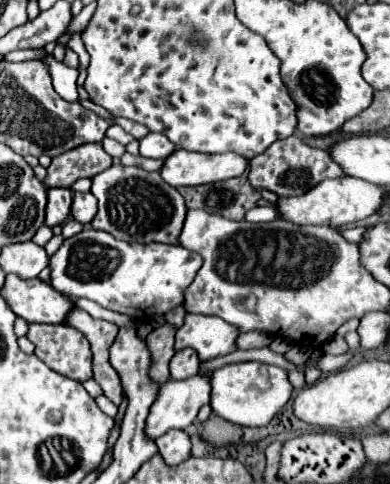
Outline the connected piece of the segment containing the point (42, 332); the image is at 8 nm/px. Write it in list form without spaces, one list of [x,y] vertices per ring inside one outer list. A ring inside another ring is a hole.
[[[28,324],[28,334],[26,338],[36,346],[34,354],[50,366],[50,370],[56,370],[58,374],[72,378],[76,382],[86,382],[92,378],[92,352],[90,352],[90,342],[82,332],[68,324]]]

